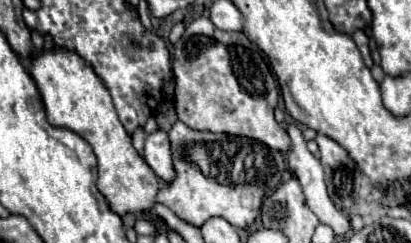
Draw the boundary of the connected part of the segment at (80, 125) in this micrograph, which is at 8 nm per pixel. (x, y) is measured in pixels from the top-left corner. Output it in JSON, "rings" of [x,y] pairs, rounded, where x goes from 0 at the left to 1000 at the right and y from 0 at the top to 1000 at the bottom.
{"rings":[[[129,193],[80,218],[71,292],[105,399],[119,506],[182,539],[226,605],[241,695],[236,770],[265,827],[270,860],[290,885],[314,868],[367,868],[387,786],[387,728],[324,613],[319,564],[285,481],[270,383],[241,309],[231,309],[226,276],[202,259],[202,235],[163,193]]]}

